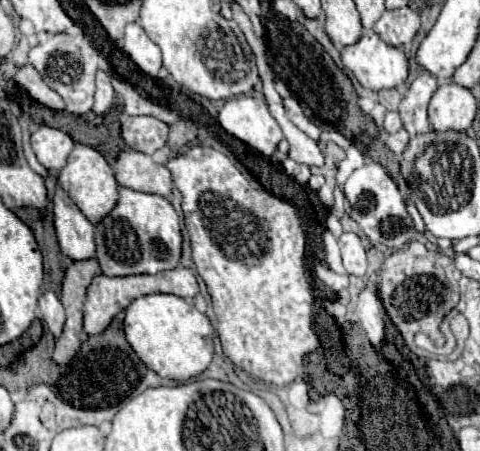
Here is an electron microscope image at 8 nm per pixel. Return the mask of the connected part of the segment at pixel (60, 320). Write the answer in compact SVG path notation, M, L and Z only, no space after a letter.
M46 291L44 295L40 295L40 313L44 323L48 325L48 329L54 333L54 337L60 337L62 327L64 327L64 307L60 303L60 299L56 297L54 291Z

